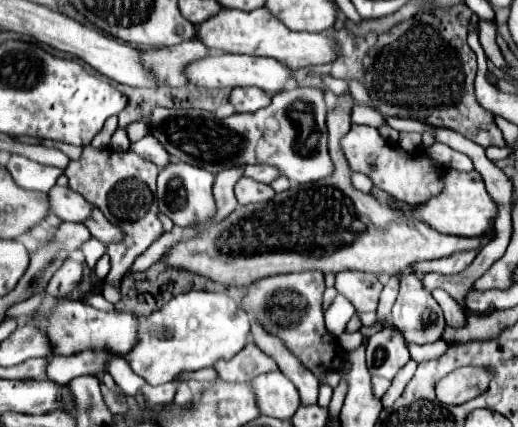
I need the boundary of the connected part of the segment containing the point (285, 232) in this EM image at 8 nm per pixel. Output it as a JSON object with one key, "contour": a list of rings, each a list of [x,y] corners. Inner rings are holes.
{"contour":[[[353,101],[327,115],[329,155],[335,167],[333,175],[315,183],[291,185],[267,203],[237,207],[227,219],[211,225],[209,231],[171,247],[165,255],[167,263],[187,267],[187,271],[195,271],[225,285],[243,287],[267,275],[303,269],[319,269],[323,273],[359,269],[391,275],[415,261],[481,249],[495,239],[495,235],[457,237],[439,233],[413,215],[403,215],[401,211],[383,207],[383,203],[375,203],[371,193],[353,189],[349,181],[351,171],[347,171],[347,161],[343,159],[343,151],[339,151],[339,139],[351,127],[351,107]]]}

